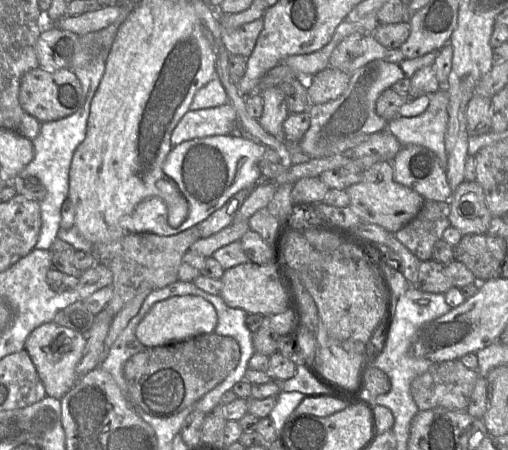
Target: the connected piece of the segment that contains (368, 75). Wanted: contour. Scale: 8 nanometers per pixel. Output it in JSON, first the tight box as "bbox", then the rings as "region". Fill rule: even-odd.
{"bbox":[296,52,437,158],"region":[[[437,52],[404,59],[399,63],[374,60],[351,73],[349,85],[337,99],[324,104],[311,104],[308,108],[310,126],[296,145],[310,158],[329,157],[337,154],[337,144],[359,135],[371,135],[387,128],[385,119],[376,113],[376,101],[387,88],[403,78],[411,78],[419,69],[432,65]]]}

